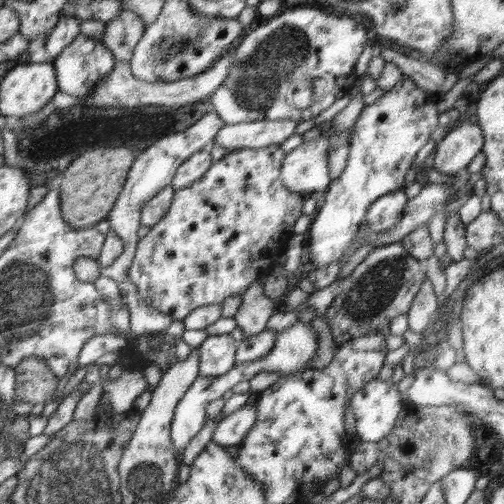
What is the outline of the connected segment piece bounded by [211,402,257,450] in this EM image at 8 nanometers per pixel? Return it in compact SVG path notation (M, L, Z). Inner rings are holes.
M257 402L250 407L248 407L248 405L242 406L234 413L225 416L222 421L217 424L211 440L220 446L226 446L235 450L240 446L250 427L254 424L256 415Z

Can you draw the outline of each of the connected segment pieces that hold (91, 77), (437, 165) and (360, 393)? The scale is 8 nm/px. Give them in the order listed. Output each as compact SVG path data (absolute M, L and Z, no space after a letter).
M80 34L54 61L59 90L81 103L94 91L94 85L112 72L114 62L114 56L106 46L92 37Z
M467 117L458 118L438 143L428 163L438 172L456 174L467 169L475 156L483 152L483 142L483 132L478 122Z
M374 379L352 395L358 438L370 442L388 436L404 408L399 390L389 380Z

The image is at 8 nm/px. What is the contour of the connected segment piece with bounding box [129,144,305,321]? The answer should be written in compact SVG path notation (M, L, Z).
M280 144L264 148L236 149L220 160L195 184L174 191L168 212L143 236L136 245L135 255L129 268L129 279L136 286L139 297L145 303L174 321L183 321L200 306L221 304L229 296L239 294L283 254L286 238L293 234L294 223L302 216L304 195L284 188L280 178L284 153Z

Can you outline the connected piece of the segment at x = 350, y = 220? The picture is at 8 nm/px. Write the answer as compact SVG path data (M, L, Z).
M402 74L402 79L388 89L385 94L374 104L366 105L357 121L354 123L350 134L349 153L344 173L330 182L326 189L324 204L317 209L308 229L307 244L310 249L309 259L315 268L322 268L343 256L350 246L355 232L359 232L361 223L369 206L388 192L392 192L404 185L404 176L411 168L418 152L430 138L430 134L438 125L438 111L434 104L429 103L438 100L432 97L412 83L412 78Z

